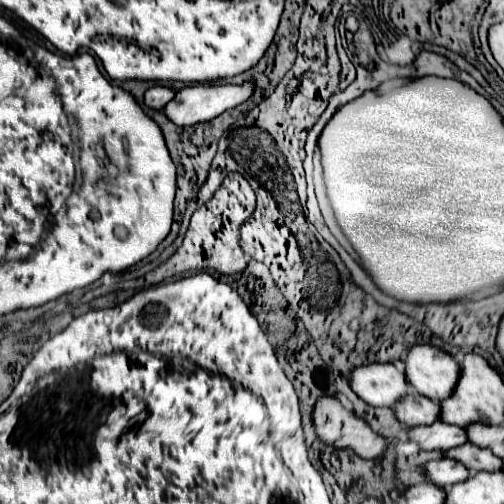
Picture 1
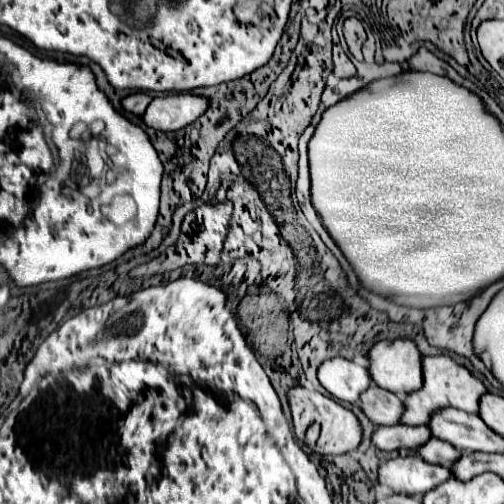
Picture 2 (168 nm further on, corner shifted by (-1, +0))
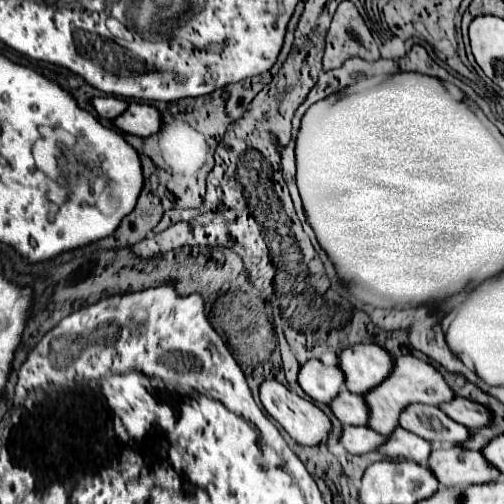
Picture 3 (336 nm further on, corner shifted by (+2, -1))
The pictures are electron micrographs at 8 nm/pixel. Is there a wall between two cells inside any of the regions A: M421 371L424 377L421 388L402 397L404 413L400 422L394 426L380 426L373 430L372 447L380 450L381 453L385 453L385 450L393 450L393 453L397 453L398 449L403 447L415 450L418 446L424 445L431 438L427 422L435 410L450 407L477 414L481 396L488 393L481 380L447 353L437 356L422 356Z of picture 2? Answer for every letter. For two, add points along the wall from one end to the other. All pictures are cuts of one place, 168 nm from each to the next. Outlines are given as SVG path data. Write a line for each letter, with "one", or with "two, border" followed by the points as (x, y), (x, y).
A: two, border (398, 423), (412, 425), (426, 425)

